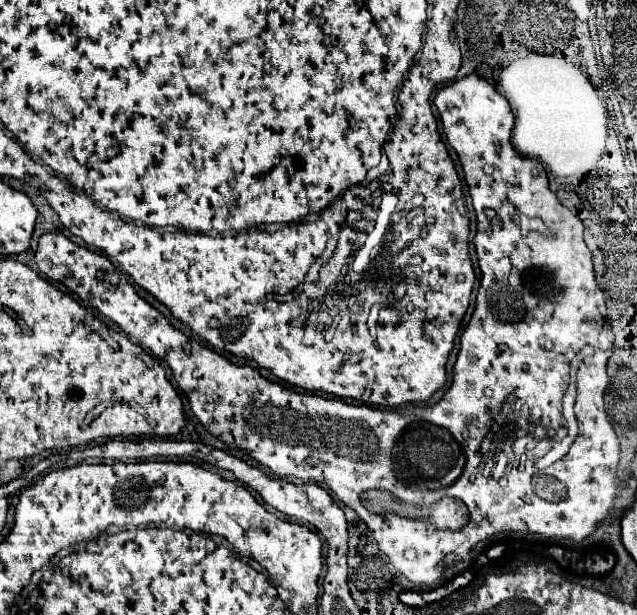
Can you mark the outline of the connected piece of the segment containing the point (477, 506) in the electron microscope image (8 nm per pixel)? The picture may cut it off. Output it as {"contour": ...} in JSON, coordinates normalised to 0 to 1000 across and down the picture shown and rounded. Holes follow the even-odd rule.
{"contour":[[[735,122],[722,132],[713,132],[706,138],[700,138],[697,145],[691,145],[681,158],[681,171],[691,184],[691,193],[694,193],[694,207],[697,207],[697,216],[700,216],[700,226],[703,233],[716,242],[719,255],[722,255],[722,265],[725,265],[725,278],[728,278],[728,291],[735,298],[735,311],[738,311],[738,320],[741,320],[741,330],[744,330],[744,343],[747,343],[747,353],[750,353],[750,376],[744,382],[744,402],[747,402],[747,415],[750,415],[750,431],[754,431],[754,441],[757,441],[757,454],[754,454],[754,470],[750,470],[750,480],[747,480],[747,502],[741,509],[741,519],[735,525],[735,532],[728,535],[725,548],[722,548],[722,571],[719,571],[719,580],[716,580],[716,590],[710,597],[710,626],[703,629],[703,636],[697,639],[697,646],[678,659],[675,665],[669,668],[656,668],[656,672],[644,672],[644,675],[628,675],[622,668],[597,668],[597,665],[587,665],[587,662],[578,662],[578,659],[543,659],[540,652],[531,652],[531,649],[509,649],[502,642],[490,642],[490,639],[465,639],[465,636],[455,636],[436,623],[424,623],[421,616],[408,613],[408,607],[389,593],[367,593],[361,590],[358,584],[352,584],[349,577],[342,577],[339,571],[320,564],[311,551],[295,551],[286,538],[273,535],[267,528],[267,522],[251,509],[245,506],[239,496],[232,496],[223,483],[214,480],[210,467],[192,454],[192,460],[185,467],[176,467],[170,463],[166,457],[151,457],[152,444],[162,441],[163,444],[173,444],[181,439],[176,428],[165,416],[155,415],[149,410],[143,410],[137,402],[126,402],[119,395],[113,395],[107,385],[100,385],[97,379],[72,379],[63,385],[63,395],[60,395],[60,408],[57,408],[57,428],[63,434],[63,441],[82,454],[82,457],[91,457],[97,463],[104,463],[113,476],[119,476],[132,493],[138,493],[141,499],[154,502],[160,512],[166,512],[173,522],[179,522],[198,545],[204,545],[207,551],[220,554],[223,561],[229,561],[242,577],[254,580],[264,597],[270,600],[273,607],[273,616],[279,623],[279,629],[292,639],[295,646],[295,655],[298,655],[298,665],[305,668],[305,675],[311,678],[311,685],[336,707],[336,711],[349,711],[352,704],[361,704],[367,711],[367,724],[380,733],[386,733],[399,750],[405,750],[408,756],[421,759],[433,776],[465,776],[471,782],[490,782],[490,785],[499,785],[499,789],[509,789],[512,795],[521,798],[524,811],[540,818],[543,824],[556,828],[559,837],[578,854],[581,867],[587,870],[597,896],[603,896],[609,906],[612,906],[612,915],[644,945],[650,948],[653,958],[666,958],[666,961],[675,961],[675,958],[684,958],[691,951],[697,951],[700,945],[706,945],[710,938],[716,938],[719,932],[725,932],[735,919],[719,919],[719,925],[710,925],[710,915],[714,912],[714,902],[730,902],[739,898],[741,889],[754,880],[760,880],[776,870],[776,867],[785,867],[785,863],[832,863],[832,867],[848,867],[848,870],[857,876],[867,876],[867,880],[878,876],[901,876],[901,880],[914,880],[920,876],[936,857],[939,850],[954,837],[954,828],[964,821],[964,811],[967,811],[967,802],[970,802],[970,782],[967,782],[967,759],[970,759],[970,746],[973,746],[973,720],[970,720],[970,711],[961,698],[961,688],[954,685],[954,675],[951,675],[951,665],[948,665],[948,633],[954,626],[954,610],[951,610],[951,574],[959,577],[961,567],[943,571],[939,558],[939,541],[942,535],[951,528],[948,517],[948,476],[942,473],[942,467],[936,463],[936,454],[932,454],[932,437],[929,437],[929,411],[923,408],[920,395],[917,395],[917,366],[914,359],[895,346],[895,340],[889,340],[876,320],[863,311],[860,304],[860,288],[857,288],[857,278],[851,272],[851,265],[845,265],[841,259],[829,259],[829,255],[819,255],[807,246],[804,233],[801,233],[801,213],[807,207],[807,184],[804,184],[804,174],[801,167],[757,125],[750,122]],[[813,350],[832,350],[832,353],[848,353],[854,359],[854,366],[873,382],[870,389],[860,389],[854,382],[829,382],[829,385],[819,385],[816,382],[816,366],[813,366]],[[923,563],[932,566],[932,576],[922,576],[917,580],[914,590],[907,593],[904,607],[904,634],[906,644],[903,650],[901,672],[907,688],[907,707],[901,714],[901,720],[896,722],[892,737],[879,748],[870,751],[863,758],[854,763],[840,763],[838,756],[843,745],[854,743],[857,740],[857,725],[848,725],[848,714],[838,711],[835,724],[829,720],[829,698],[832,698],[832,665],[835,662],[848,662],[851,665],[851,693],[857,698],[865,696],[865,691],[881,683],[882,667],[882,642],[889,637],[892,629],[892,607],[895,607],[895,587],[901,584],[901,579],[911,571],[925,567]],[[862,774],[873,777],[871,795],[870,784],[863,785]],[[578,795],[606,795],[612,802],[622,805],[622,811],[628,815],[644,815],[650,821],[678,821],[684,815],[691,815],[694,808],[716,808],[716,811],[725,811],[738,831],[738,847],[732,857],[719,860],[719,863],[694,863],[694,860],[684,860],[681,854],[669,850],[669,847],[653,847],[653,844],[634,844],[634,841],[625,841],[619,834],[584,834],[578,831],[568,815],[565,815],[565,805]]]}

